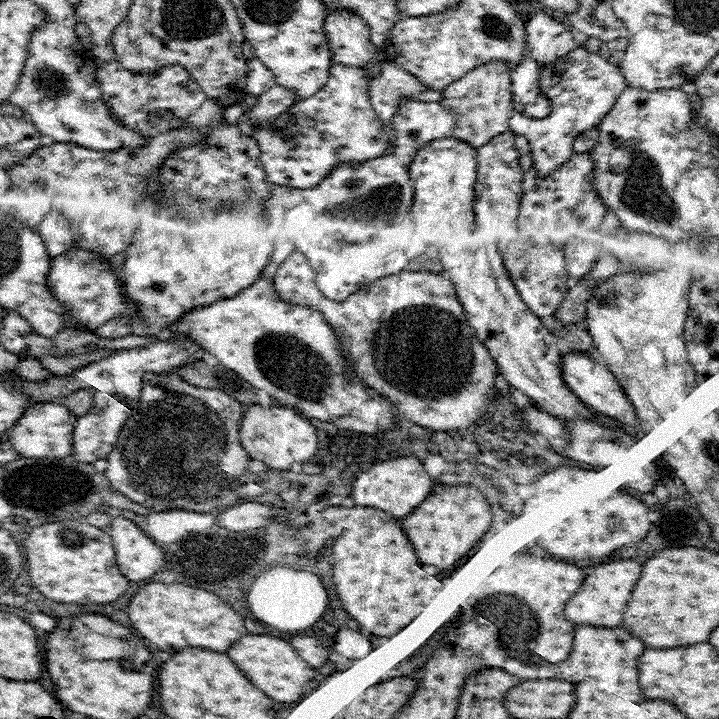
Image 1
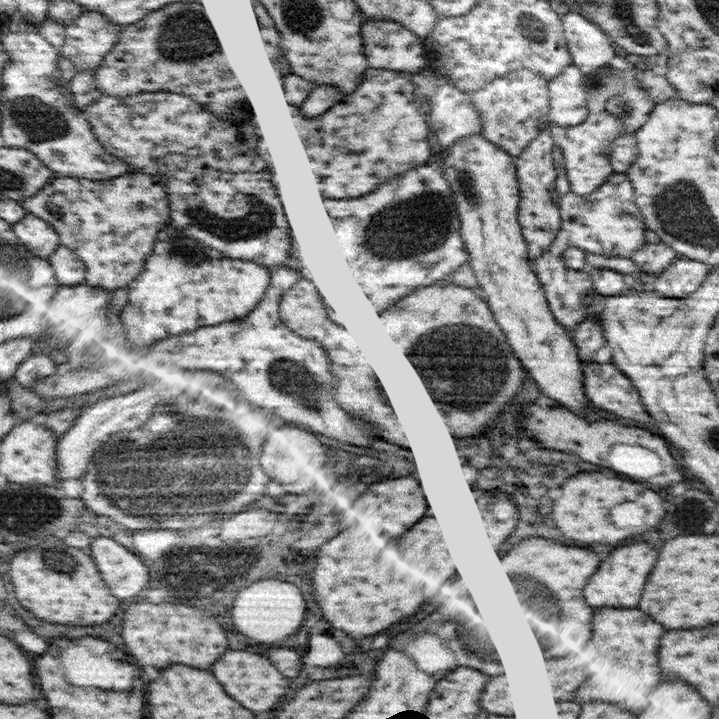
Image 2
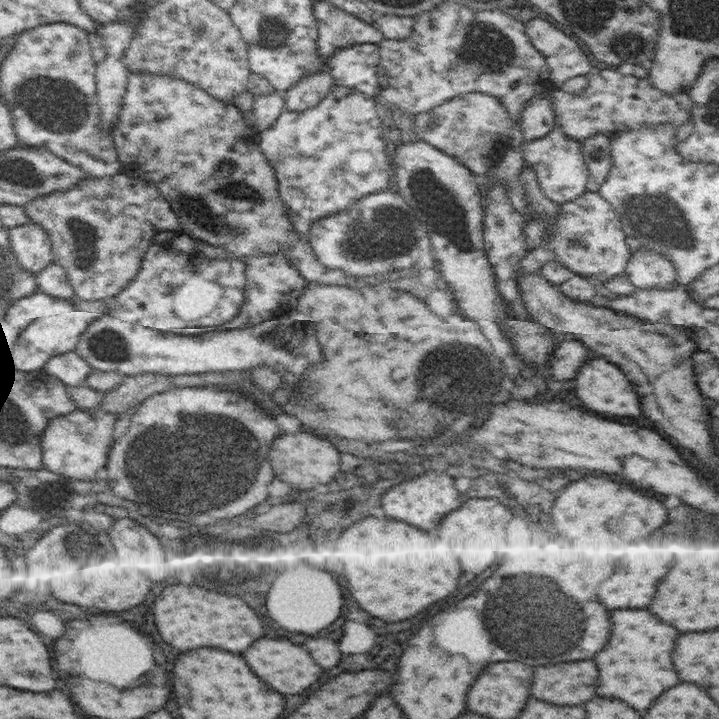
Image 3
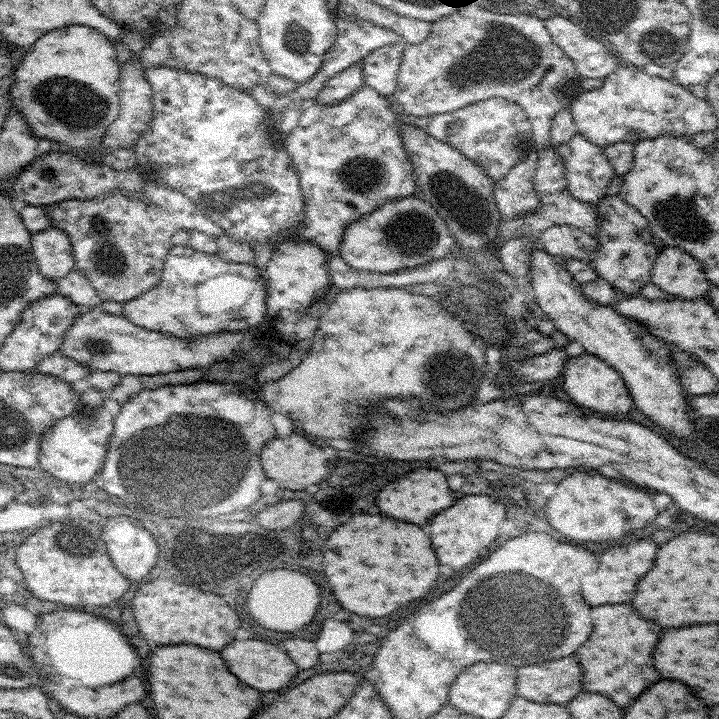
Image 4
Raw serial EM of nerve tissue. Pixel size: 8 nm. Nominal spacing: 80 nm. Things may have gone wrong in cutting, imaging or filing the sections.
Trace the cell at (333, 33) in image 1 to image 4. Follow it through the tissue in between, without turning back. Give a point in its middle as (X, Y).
(381, 69)

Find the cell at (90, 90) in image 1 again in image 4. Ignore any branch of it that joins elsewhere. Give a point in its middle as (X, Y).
(68, 87)

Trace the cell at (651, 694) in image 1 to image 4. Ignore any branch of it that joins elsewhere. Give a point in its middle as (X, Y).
(703, 656)

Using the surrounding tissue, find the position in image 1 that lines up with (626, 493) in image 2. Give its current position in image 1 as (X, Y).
(615, 502)

